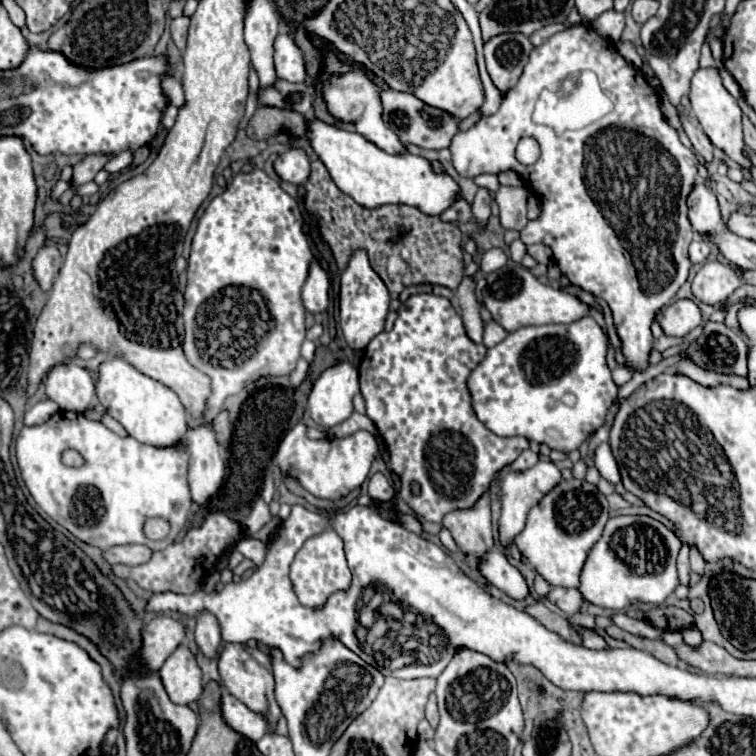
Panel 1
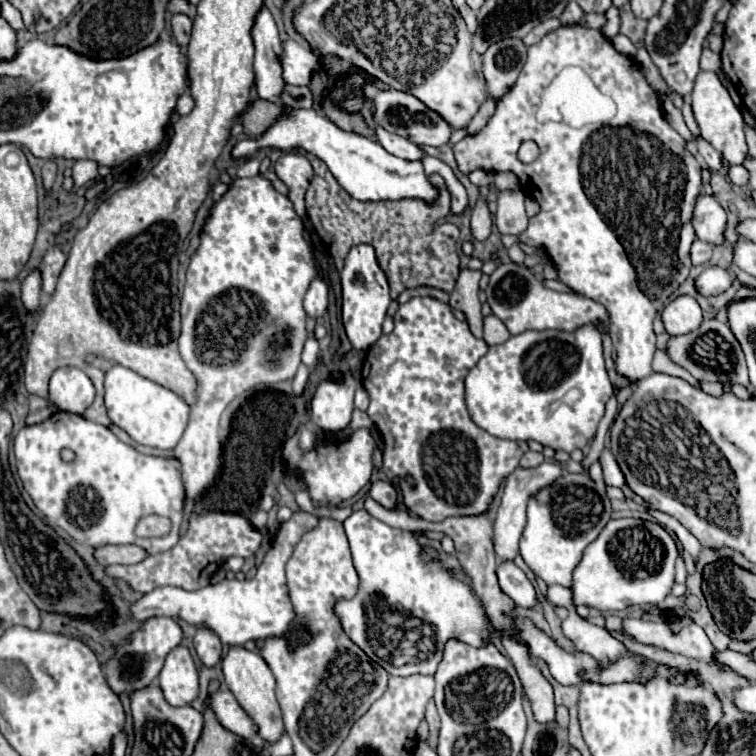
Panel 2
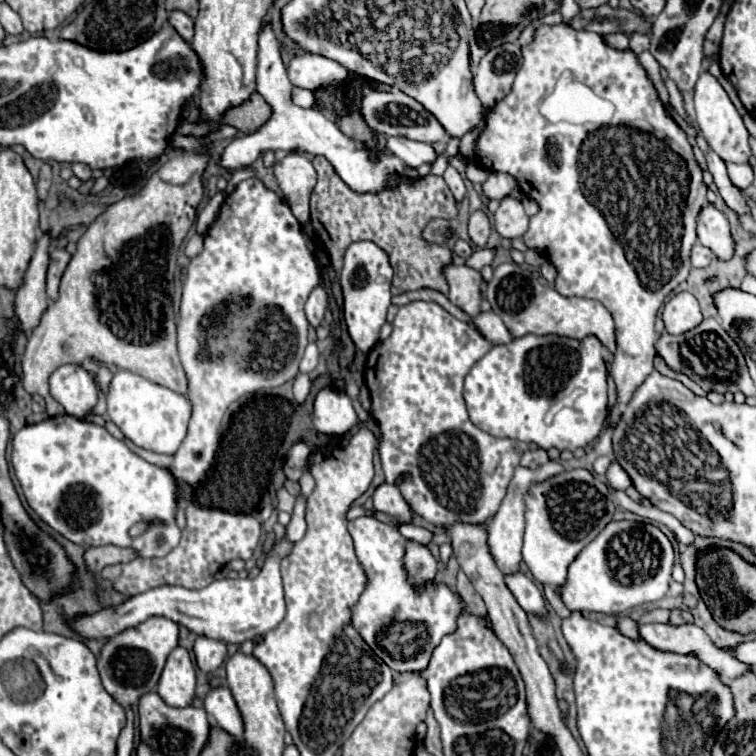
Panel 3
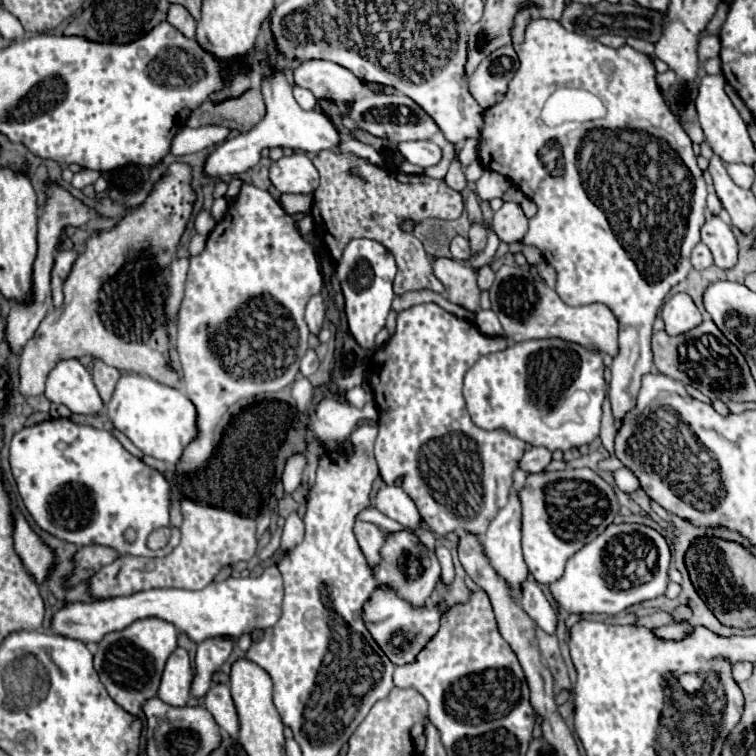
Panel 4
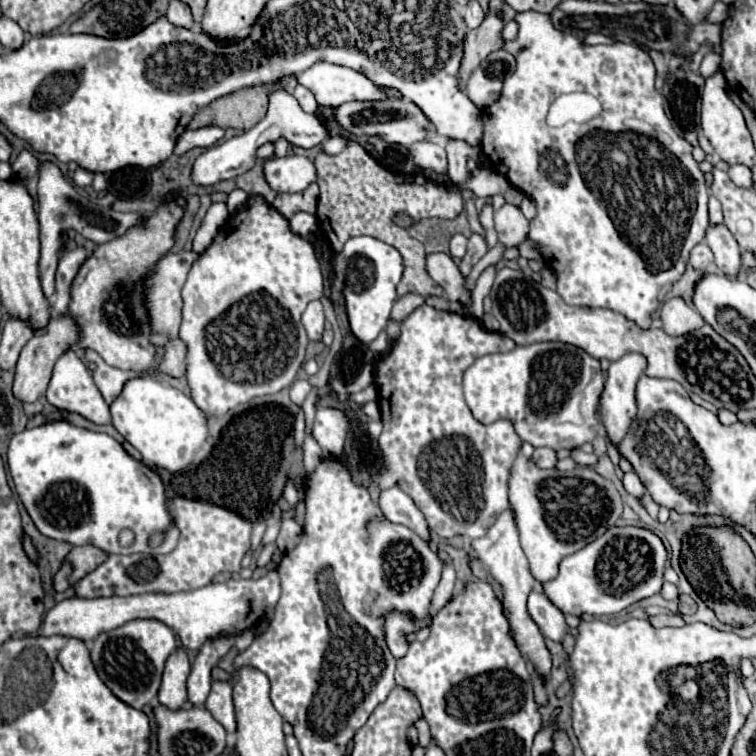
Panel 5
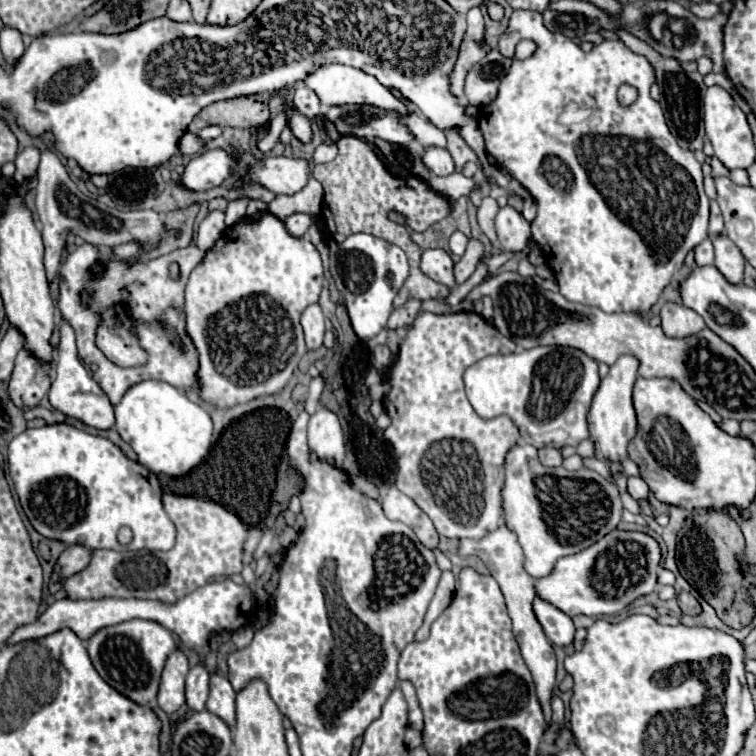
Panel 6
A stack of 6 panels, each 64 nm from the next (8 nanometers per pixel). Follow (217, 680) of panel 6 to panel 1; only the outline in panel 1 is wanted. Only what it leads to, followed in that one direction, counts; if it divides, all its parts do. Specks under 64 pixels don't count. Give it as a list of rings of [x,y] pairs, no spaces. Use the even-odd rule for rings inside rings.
[[[228,692],[222,694],[222,716],[234,730],[250,738],[252,742],[258,742],[268,732],[268,718],[260,712],[252,712],[246,704],[236,700]]]

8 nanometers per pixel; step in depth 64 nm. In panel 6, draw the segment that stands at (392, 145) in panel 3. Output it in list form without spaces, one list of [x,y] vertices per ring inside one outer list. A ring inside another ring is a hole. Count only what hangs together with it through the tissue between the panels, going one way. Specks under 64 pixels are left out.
[[[426,146],[424,154],[422,154],[422,162],[436,176],[448,176],[448,174],[454,172],[454,162],[452,162],[452,158],[450,158],[446,148]]]

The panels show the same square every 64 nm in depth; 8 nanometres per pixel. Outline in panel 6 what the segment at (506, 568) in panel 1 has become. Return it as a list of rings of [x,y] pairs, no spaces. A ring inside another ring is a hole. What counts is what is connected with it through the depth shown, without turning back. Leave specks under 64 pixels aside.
[[[540,596],[532,602],[534,614],[546,634],[546,638],[556,646],[568,646],[574,642],[574,624],[572,618],[566,616],[562,610],[552,606],[550,602],[542,600]]]

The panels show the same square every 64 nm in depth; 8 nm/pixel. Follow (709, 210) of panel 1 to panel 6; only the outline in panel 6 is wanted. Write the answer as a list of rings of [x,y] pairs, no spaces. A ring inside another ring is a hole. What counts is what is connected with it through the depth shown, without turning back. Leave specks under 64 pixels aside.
[[[718,234],[710,238],[714,244],[714,254],[716,254],[716,268],[724,274],[728,282],[740,284],[744,278],[744,256],[738,250],[738,246],[726,236]]]

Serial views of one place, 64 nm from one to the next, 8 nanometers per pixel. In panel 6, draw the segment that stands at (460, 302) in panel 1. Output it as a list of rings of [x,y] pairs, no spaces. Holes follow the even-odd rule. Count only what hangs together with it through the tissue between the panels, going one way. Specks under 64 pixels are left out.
[[[436,248],[436,250],[424,250],[422,254],[422,272],[428,274],[434,282],[448,286],[448,290],[456,288],[454,278],[454,262],[448,252]]]

